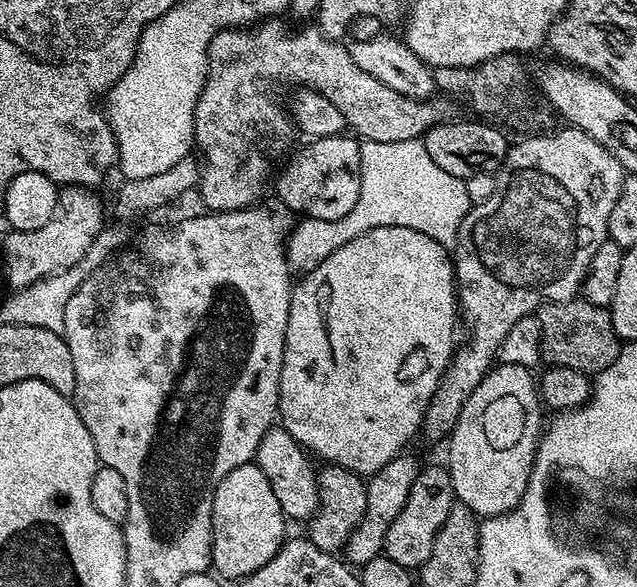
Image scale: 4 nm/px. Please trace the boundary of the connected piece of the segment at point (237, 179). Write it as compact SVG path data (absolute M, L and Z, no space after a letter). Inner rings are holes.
M268 18L250 30L224 30L212 38L207 48L207 81L201 90L201 98L197 98L194 142L201 157L197 194L203 199L207 212L232 212L252 207L258 201L255 199L263 192L262 185L267 179L267 183L272 179L275 160L282 161L288 155L287 147L297 137L297 129L284 105L282 108L274 104L263 93L263 83L270 76L292 80L295 86L306 86L322 94L329 102L333 102L333 106L337 106L337 110L341 110L347 119L347 128L363 140L401 142L420 139L420 101L402 96L397 90L377 82L373 74L365 74L365 70L353 62L350 51L346 47L342 48L340 41L323 37L318 26L299 26L296 32L290 32L281 21L279 18Z

